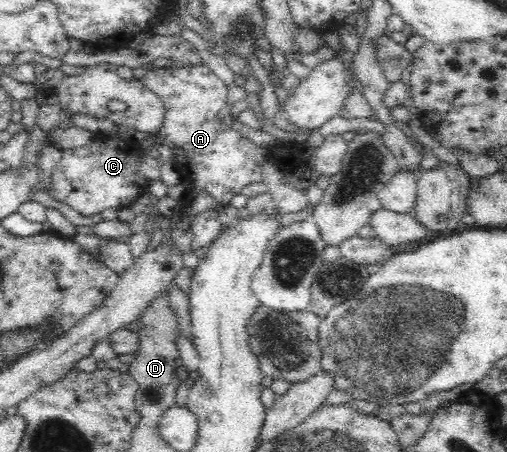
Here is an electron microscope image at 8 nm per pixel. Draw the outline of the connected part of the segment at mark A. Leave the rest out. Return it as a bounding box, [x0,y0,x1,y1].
[140,64,348,203]

